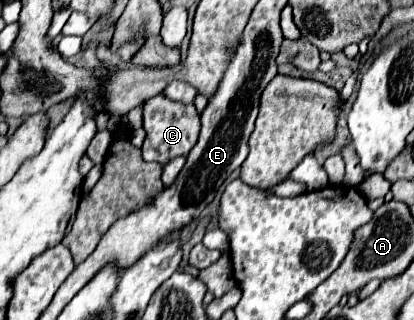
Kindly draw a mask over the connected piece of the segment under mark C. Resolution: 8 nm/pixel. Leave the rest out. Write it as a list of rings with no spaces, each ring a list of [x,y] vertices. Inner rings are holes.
[[[158,94],[144,102],[144,130],[146,130],[146,138],[142,144],[142,158],[146,162],[166,164],[168,160],[186,156],[192,150],[200,132],[200,114],[196,112],[194,104],[172,102],[170,98]]]

